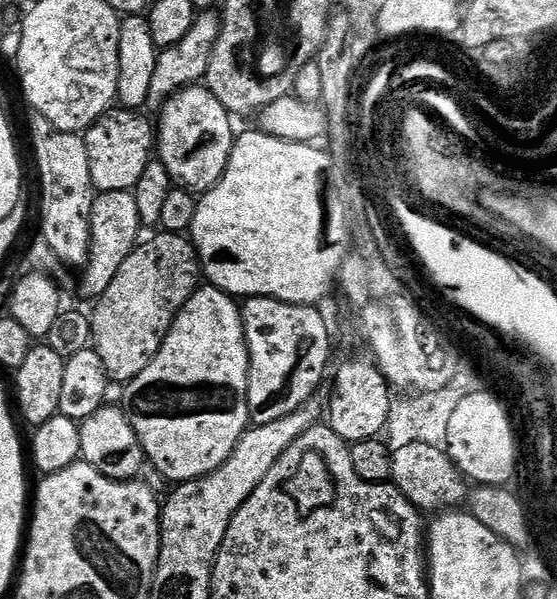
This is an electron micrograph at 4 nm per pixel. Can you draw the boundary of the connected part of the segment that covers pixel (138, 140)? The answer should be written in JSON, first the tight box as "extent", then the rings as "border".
{"extent":[85,108,157,191],"border":[[[112,108],[85,131],[89,172],[93,176],[96,191],[134,191],[137,180],[141,180],[145,168],[153,160],[153,147],[157,142],[152,119],[150,122],[143,116],[142,113],[126,108]]]}

